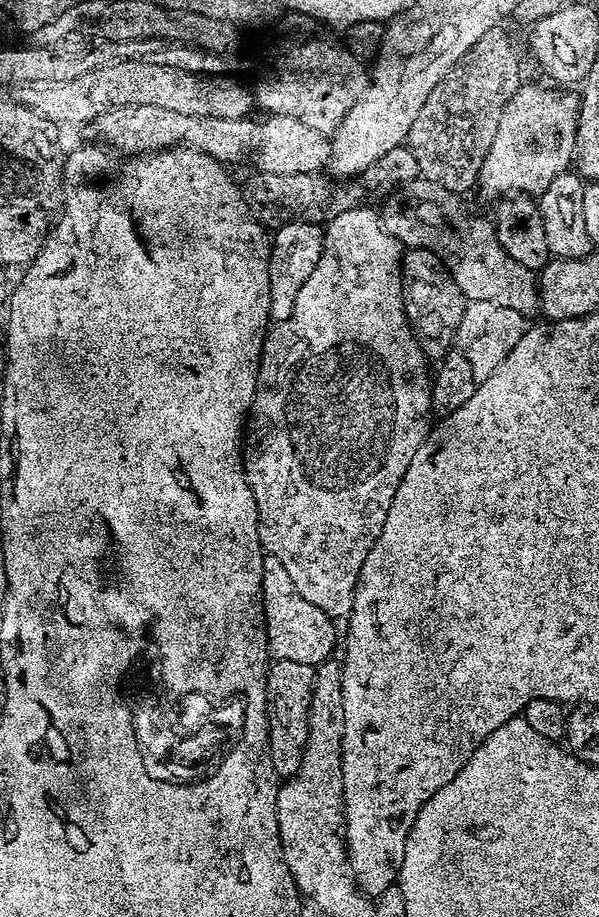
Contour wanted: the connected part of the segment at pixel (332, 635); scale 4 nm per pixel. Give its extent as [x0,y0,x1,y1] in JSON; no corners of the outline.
[261,555,337,666]

